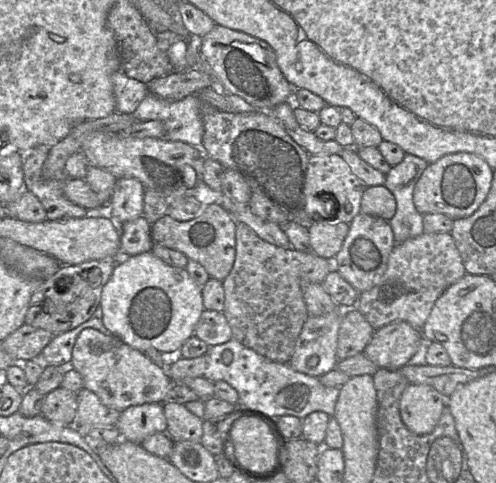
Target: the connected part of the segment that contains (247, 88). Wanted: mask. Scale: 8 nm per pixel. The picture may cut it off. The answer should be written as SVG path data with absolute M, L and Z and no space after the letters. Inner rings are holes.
M218 24L198 40L202 58L210 66L213 79L223 92L243 98L256 111L269 113L276 106L293 101L294 88L284 77L273 49L265 41Z

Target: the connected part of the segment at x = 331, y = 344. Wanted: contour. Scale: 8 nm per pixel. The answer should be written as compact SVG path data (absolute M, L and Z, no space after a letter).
M337 306L322 316L307 318L289 360L293 369L320 377L337 366L338 331L343 312Z

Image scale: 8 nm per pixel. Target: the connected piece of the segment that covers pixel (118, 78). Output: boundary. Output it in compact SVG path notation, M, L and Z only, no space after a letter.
M116 71L111 76L116 111L132 114L144 97L149 93L148 86Z

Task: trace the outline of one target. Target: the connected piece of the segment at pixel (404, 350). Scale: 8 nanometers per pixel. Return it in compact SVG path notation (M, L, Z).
M396 321L375 330L362 353L380 369L399 370L408 364L424 340L421 329Z

